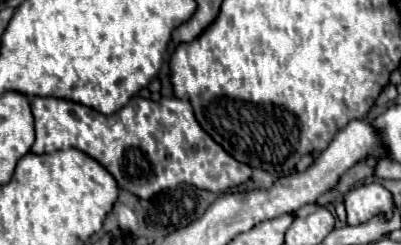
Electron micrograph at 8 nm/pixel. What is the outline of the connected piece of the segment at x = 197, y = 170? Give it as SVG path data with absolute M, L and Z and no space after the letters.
M135 96L117 114L105 116L69 100L31 98L31 112L35 120L33 154L77 148L105 166L121 190L139 198L151 198L153 194L181 182L221 194L251 178L249 166L231 158L211 140L209 134L201 130L187 100L163 98L159 102L151 102Z

